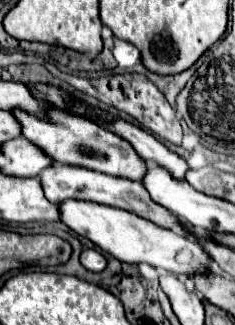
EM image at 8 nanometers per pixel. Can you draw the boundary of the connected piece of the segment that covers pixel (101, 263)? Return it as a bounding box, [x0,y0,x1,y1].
[81,250,107,272]

